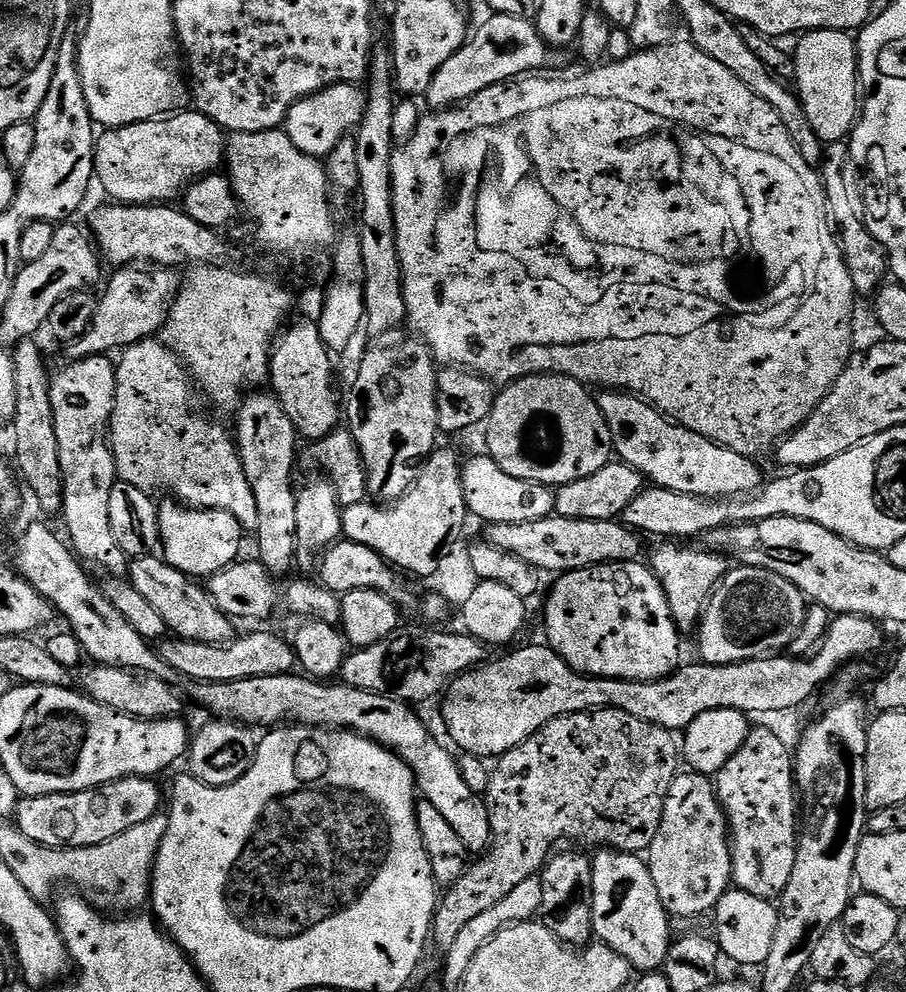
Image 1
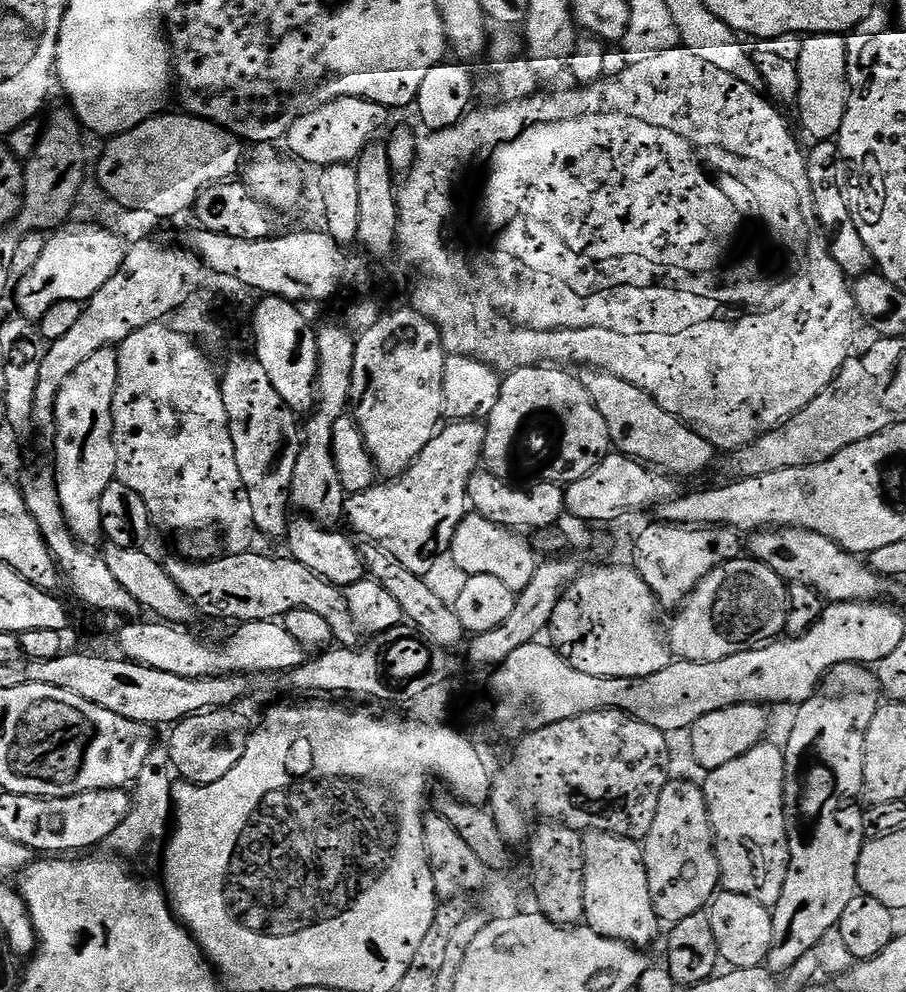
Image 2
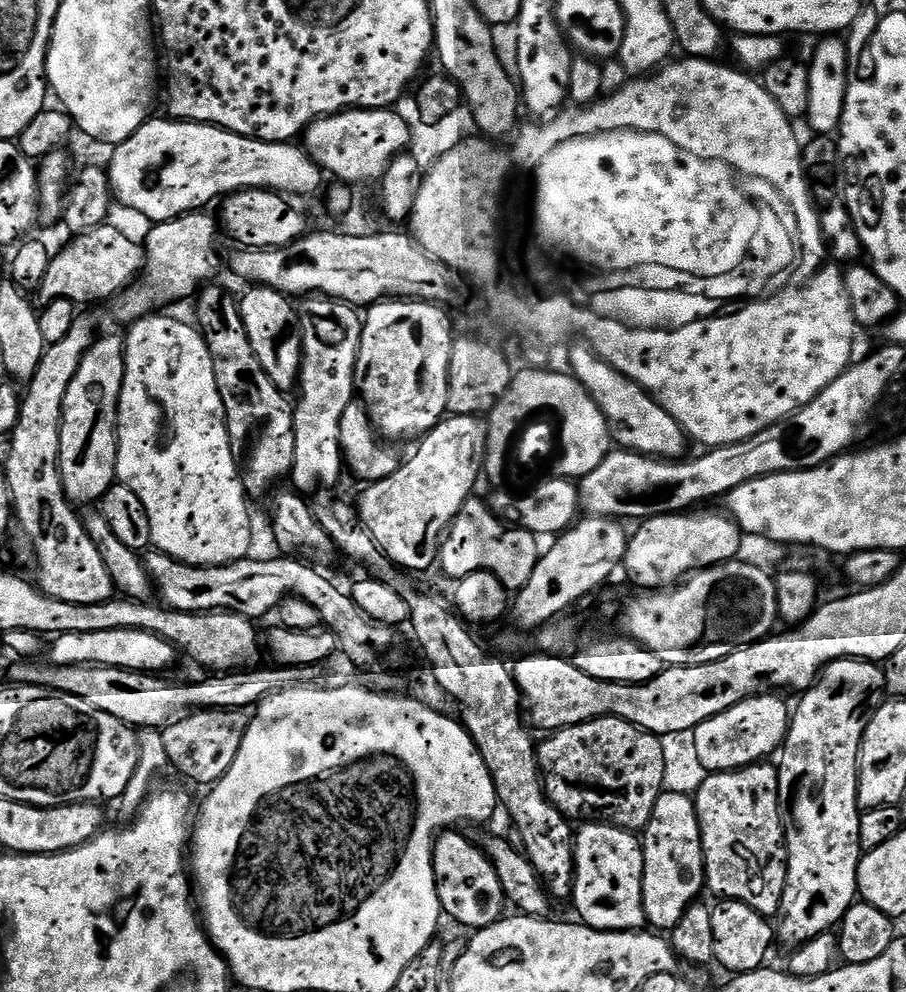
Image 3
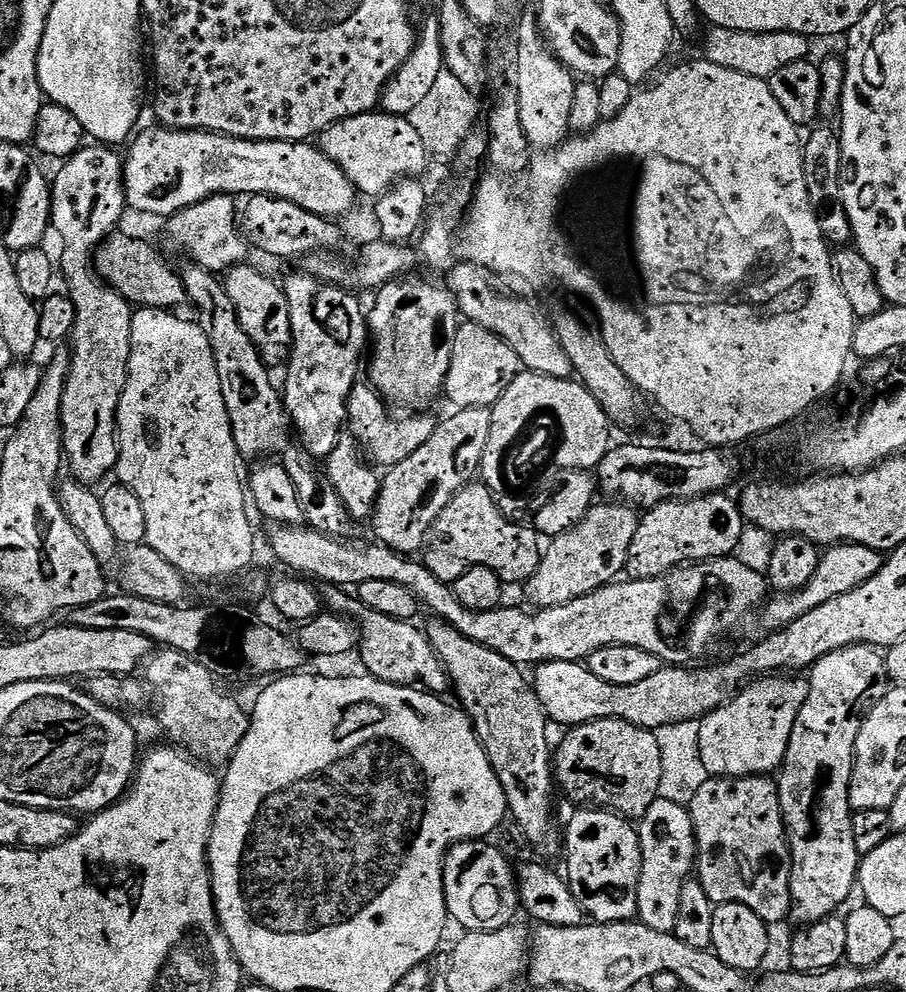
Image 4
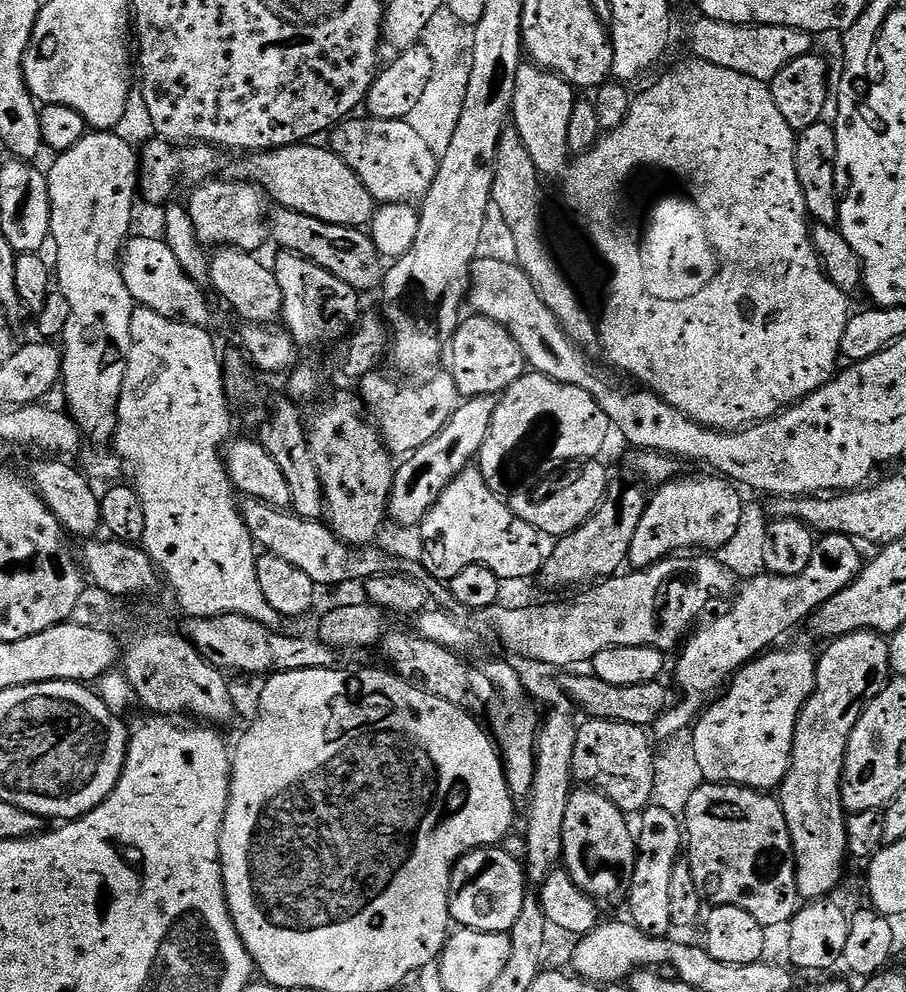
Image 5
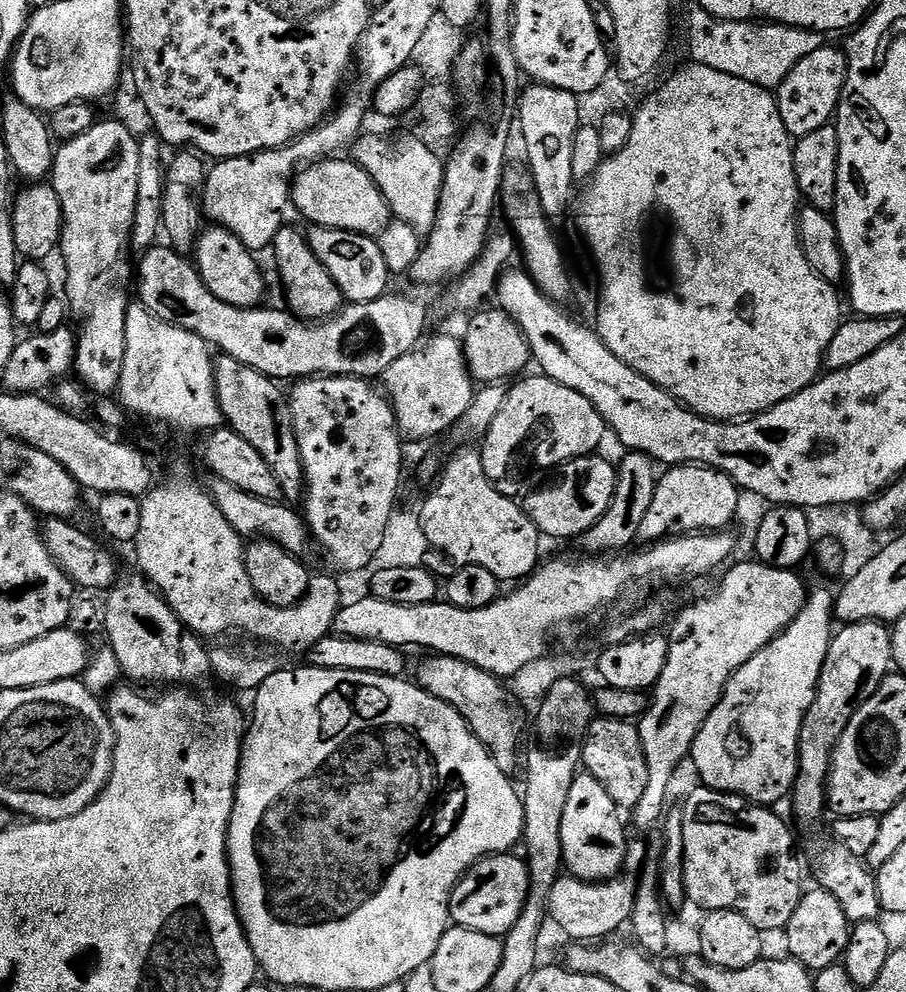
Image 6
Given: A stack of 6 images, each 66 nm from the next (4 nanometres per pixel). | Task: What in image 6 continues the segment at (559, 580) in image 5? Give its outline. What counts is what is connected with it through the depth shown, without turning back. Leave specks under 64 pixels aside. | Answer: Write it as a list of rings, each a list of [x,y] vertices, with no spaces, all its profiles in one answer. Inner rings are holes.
[[[629,451],[626,454],[617,467],[614,498],[611,500],[606,514],[582,537],[582,543],[584,543],[588,551],[600,552],[596,554],[614,554],[629,549],[632,546],[630,544],[639,539],[642,519],[646,518],[646,513],[650,510],[650,504],[653,502],[654,490],[656,489],[658,472],[655,472],[654,468],[656,468],[655,461],[648,455],[642,455],[640,452],[633,451]]]

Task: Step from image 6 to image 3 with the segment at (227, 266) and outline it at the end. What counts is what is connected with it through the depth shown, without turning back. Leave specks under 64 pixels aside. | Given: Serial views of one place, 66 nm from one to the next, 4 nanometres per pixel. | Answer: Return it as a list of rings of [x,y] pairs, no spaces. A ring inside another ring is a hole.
[[[252,286],[247,290],[249,292],[244,297],[239,297],[238,303],[250,346],[254,346],[254,354],[258,354],[262,370],[266,370],[274,386],[281,390],[295,389],[300,379],[300,363],[304,357],[304,338],[300,331],[297,305],[284,293],[275,292],[273,288]]]

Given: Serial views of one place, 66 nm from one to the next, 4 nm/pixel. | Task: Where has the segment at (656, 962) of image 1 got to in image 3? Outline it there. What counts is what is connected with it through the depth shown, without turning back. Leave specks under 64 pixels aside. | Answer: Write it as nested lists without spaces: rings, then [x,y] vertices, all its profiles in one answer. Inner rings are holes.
[[[584,822],[575,829],[574,858],[576,859],[576,880],[572,883],[572,894],[570,904],[576,907],[576,912],[581,921],[587,924],[589,928],[597,928],[599,932],[635,932],[645,927],[644,907],[642,906],[642,874],[644,873],[644,845],[641,837],[635,832],[627,832],[625,828],[615,828],[612,824],[603,822]]]

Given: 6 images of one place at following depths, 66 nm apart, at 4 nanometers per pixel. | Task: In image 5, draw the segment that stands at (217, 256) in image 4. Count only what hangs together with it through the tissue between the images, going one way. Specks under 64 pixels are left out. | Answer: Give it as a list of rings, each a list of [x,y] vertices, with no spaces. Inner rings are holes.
[[[212,178],[201,183],[192,192],[192,197],[186,200],[186,207],[190,214],[190,222],[196,227],[196,233],[200,243],[205,246],[223,246],[225,248],[236,248],[239,252],[259,253],[259,248],[270,240],[270,224],[266,217],[269,215],[269,197],[259,183],[247,184],[244,180],[220,180]]]

